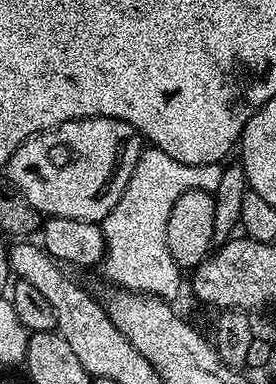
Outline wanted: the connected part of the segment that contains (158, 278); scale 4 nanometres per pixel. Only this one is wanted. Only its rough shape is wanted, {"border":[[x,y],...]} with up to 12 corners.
{"border":[[148,146],[101,224],[111,285],[175,301],[165,229],[223,167]]}

